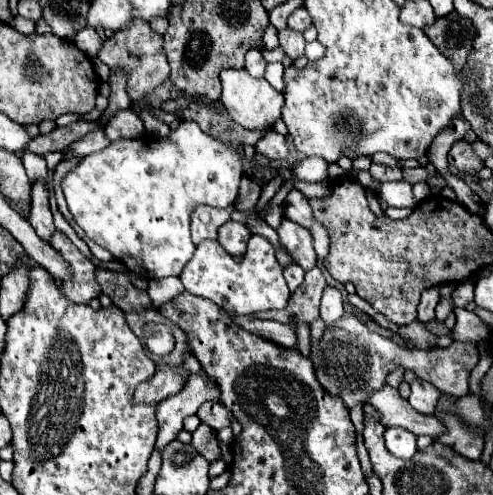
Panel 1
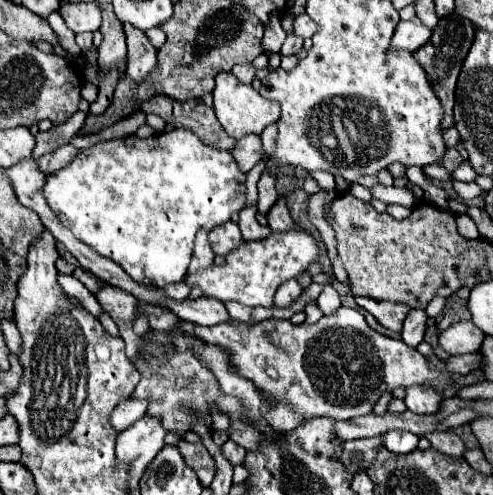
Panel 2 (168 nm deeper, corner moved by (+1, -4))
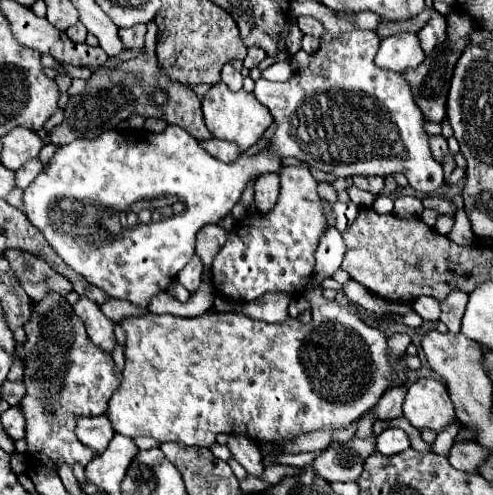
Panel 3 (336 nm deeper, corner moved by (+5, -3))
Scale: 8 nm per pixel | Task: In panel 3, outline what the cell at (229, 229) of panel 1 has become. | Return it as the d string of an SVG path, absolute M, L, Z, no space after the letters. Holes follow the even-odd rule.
M209 224L203 226L197 232L197 244L195 244L195 254L201 258L205 270L211 268L213 256L217 254L217 250L225 244L227 240L227 230L223 230L219 224Z

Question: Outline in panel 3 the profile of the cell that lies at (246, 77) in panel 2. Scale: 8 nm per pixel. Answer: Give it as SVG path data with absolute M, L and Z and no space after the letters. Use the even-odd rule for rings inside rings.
M225 64L223 66L223 70L221 70L221 80L229 86L229 90L233 90L233 92L237 92L237 90L241 90L243 88L243 76L241 76L241 72L237 72L231 64Z

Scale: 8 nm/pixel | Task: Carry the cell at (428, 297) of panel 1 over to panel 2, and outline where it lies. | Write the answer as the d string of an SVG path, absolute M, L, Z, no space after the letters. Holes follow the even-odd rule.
M411 309L403 323L401 339L409 347L417 347L425 337L425 329L427 329L427 313L423 309Z

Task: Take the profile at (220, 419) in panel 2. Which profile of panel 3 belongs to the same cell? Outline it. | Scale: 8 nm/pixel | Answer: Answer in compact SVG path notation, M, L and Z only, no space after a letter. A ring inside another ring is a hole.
M231 434L227 448L231 450L231 456L247 470L249 476L263 476L263 456L251 438L245 438L243 434Z

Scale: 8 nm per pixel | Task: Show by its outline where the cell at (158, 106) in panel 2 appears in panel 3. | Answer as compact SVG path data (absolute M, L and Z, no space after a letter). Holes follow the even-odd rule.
M149 22L145 54L133 60L125 60L117 64L113 70L105 70L105 68L95 70L87 80L85 92L79 96L71 96L67 106L63 108L65 120L49 132L51 144L63 146L77 138L87 138L87 140L97 138L103 132L115 130L121 120L127 120L133 114L141 114L143 118L163 118L167 124L181 126L197 140L209 140L211 134L205 128L199 98L189 86L171 82L165 70L157 64L155 44L157 44L157 24Z

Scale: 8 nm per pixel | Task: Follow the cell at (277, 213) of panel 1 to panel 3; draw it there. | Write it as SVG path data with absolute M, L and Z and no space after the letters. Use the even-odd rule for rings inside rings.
M355 30L345 38L333 42L329 34L323 34L319 50L313 54L307 70L295 72L287 82L269 82L259 78L255 82L255 98L269 108L277 130L271 138L271 150L283 156L295 156L309 166L323 172L331 172L337 178L351 176L391 176L405 174L409 186L417 192L435 192L443 186L443 168L433 160L429 150L429 134L423 130L425 118L415 106L409 86L401 74L389 74L389 70L377 70L373 58L381 38L375 30Z

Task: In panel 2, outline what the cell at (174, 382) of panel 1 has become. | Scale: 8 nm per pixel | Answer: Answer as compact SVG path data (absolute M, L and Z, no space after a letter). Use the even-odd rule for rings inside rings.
M127 399L127 401L119 403L115 407L115 411L111 413L113 427L117 427L117 431L123 431L123 429L131 427L139 417L145 415L147 407L149 407L147 399Z

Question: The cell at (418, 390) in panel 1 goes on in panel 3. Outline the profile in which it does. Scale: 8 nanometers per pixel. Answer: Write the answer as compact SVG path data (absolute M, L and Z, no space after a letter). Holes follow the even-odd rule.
M421 378L409 386L403 402L403 416L413 428L433 430L437 434L457 420L445 384L435 378Z

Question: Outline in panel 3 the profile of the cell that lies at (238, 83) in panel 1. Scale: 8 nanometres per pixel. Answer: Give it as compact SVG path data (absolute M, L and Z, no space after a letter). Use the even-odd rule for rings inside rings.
M223 82L213 84L209 88L209 92L205 94L205 98L203 98L203 116L205 116L205 126L213 134L213 138L233 142L243 152L249 146L253 146L263 136L263 132L269 128L269 124L273 122L269 110L265 106L261 106L261 102L253 94L249 94L245 90L231 92Z

